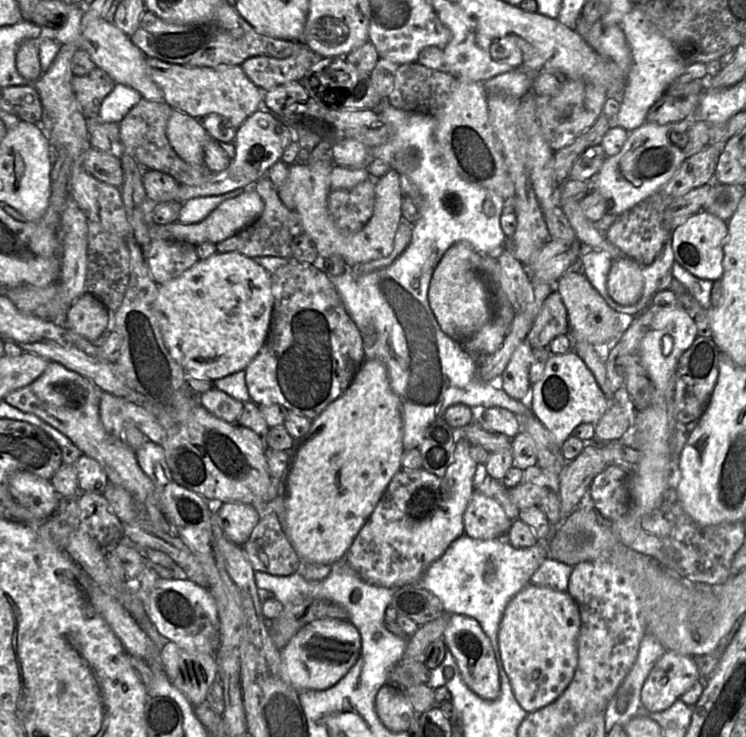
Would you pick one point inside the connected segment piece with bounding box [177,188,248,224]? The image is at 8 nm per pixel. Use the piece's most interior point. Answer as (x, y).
(194, 210)

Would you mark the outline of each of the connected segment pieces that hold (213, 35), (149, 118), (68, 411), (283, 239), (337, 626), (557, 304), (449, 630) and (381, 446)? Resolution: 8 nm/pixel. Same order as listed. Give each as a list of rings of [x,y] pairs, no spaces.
[[[222,1],[208,20],[183,25],[165,21],[145,10],[130,40],[146,57],[189,67],[241,65],[246,59],[261,55],[284,59],[290,57],[297,46],[297,41],[258,33],[227,1]]]
[[[142,98],[119,123],[121,146],[140,165],[148,169],[168,173],[181,185],[200,185],[213,173],[206,165],[191,165],[185,162],[170,145],[166,127],[172,109],[165,101],[152,102]]]
[[[50,361],[43,374],[30,385],[12,391],[4,401],[23,412],[34,414],[67,436],[83,454],[95,459],[110,483],[120,485],[141,501],[157,503],[155,486],[139,466],[136,452],[120,439],[109,435],[101,422],[100,403],[104,394],[90,380]]]
[[[267,176],[260,178],[253,187],[264,202],[263,213],[248,227],[244,228],[232,237],[217,243],[216,252],[238,252],[249,258],[262,256],[291,258],[291,243],[294,237],[289,231],[290,210],[284,205],[279,197],[276,187]]]
[[[324,618],[303,626],[280,650],[284,677],[297,690],[325,690],[343,678],[357,662],[361,636],[347,620]]]
[[[557,290],[546,298],[526,337],[533,347],[548,347],[559,335],[569,334],[568,313],[560,293]]]
[[[451,614],[442,639],[446,648],[451,651],[464,683],[485,700],[497,699],[501,688],[499,670],[491,641],[479,622],[469,616]]]
[[[366,359],[345,392],[312,420],[309,431],[295,440],[287,452],[289,462],[279,482],[279,496],[285,505],[283,530],[287,538],[304,564],[333,565],[345,560],[348,549],[388,484],[402,469],[402,414],[385,365],[376,359]]]

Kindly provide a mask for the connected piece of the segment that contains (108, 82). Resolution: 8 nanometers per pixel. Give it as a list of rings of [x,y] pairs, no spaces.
[[[95,67],[87,75],[73,76],[73,91],[86,119],[98,117],[104,98],[113,90],[115,84],[99,67]]]

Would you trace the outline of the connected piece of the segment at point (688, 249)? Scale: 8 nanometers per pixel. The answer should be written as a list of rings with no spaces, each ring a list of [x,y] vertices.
[[[706,211],[693,214],[675,227],[672,232],[672,249],[675,261],[700,279],[720,280],[724,272],[724,245],[727,237],[727,221]]]

